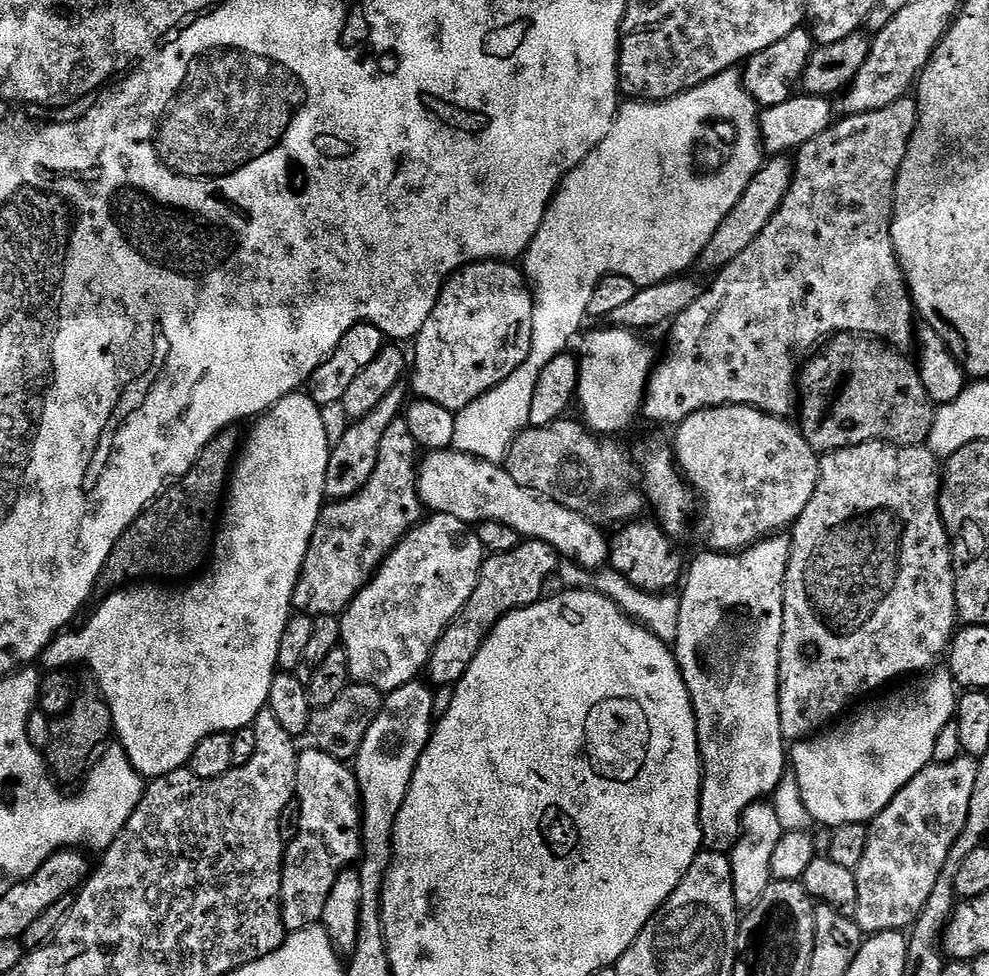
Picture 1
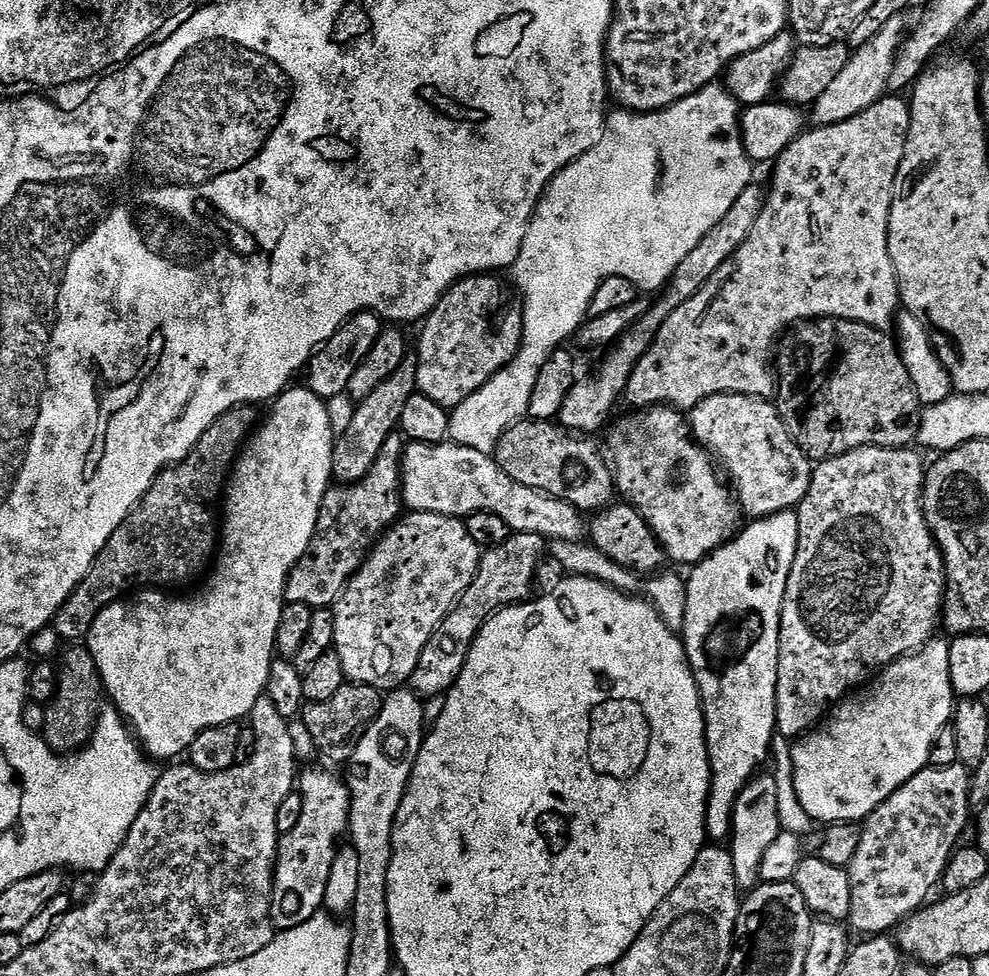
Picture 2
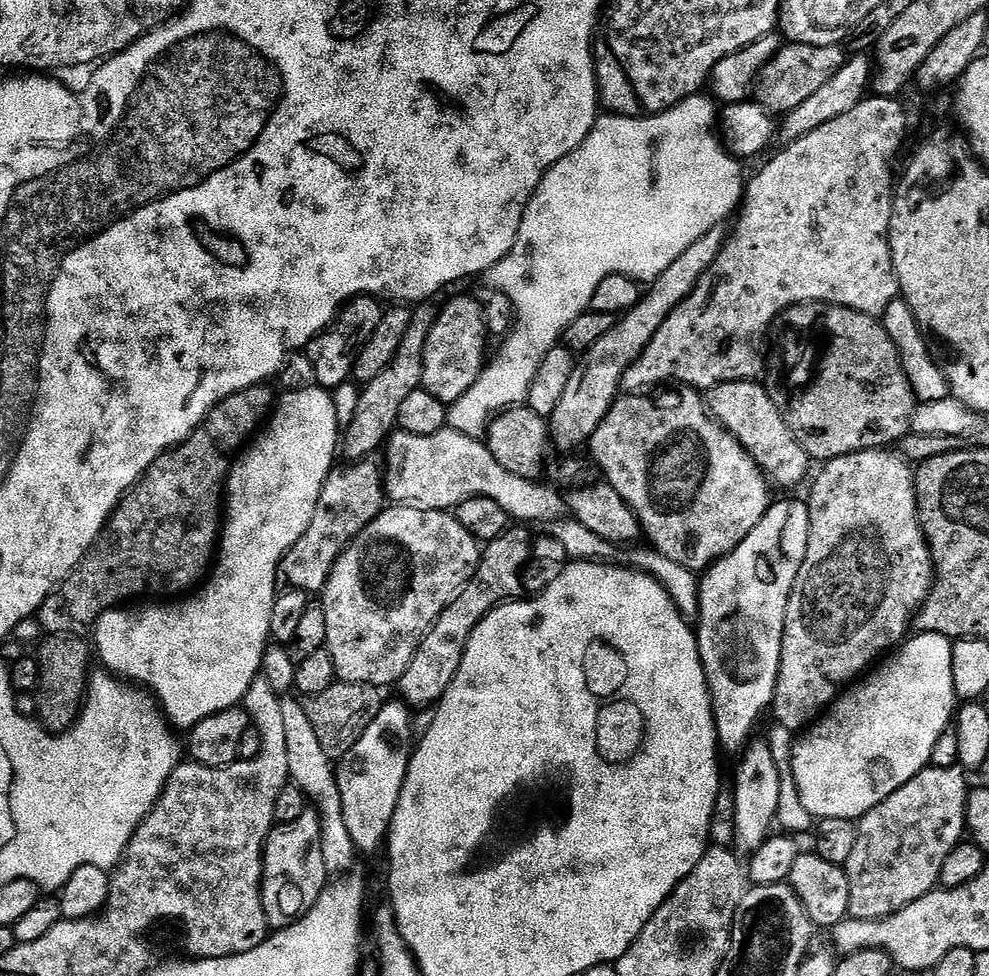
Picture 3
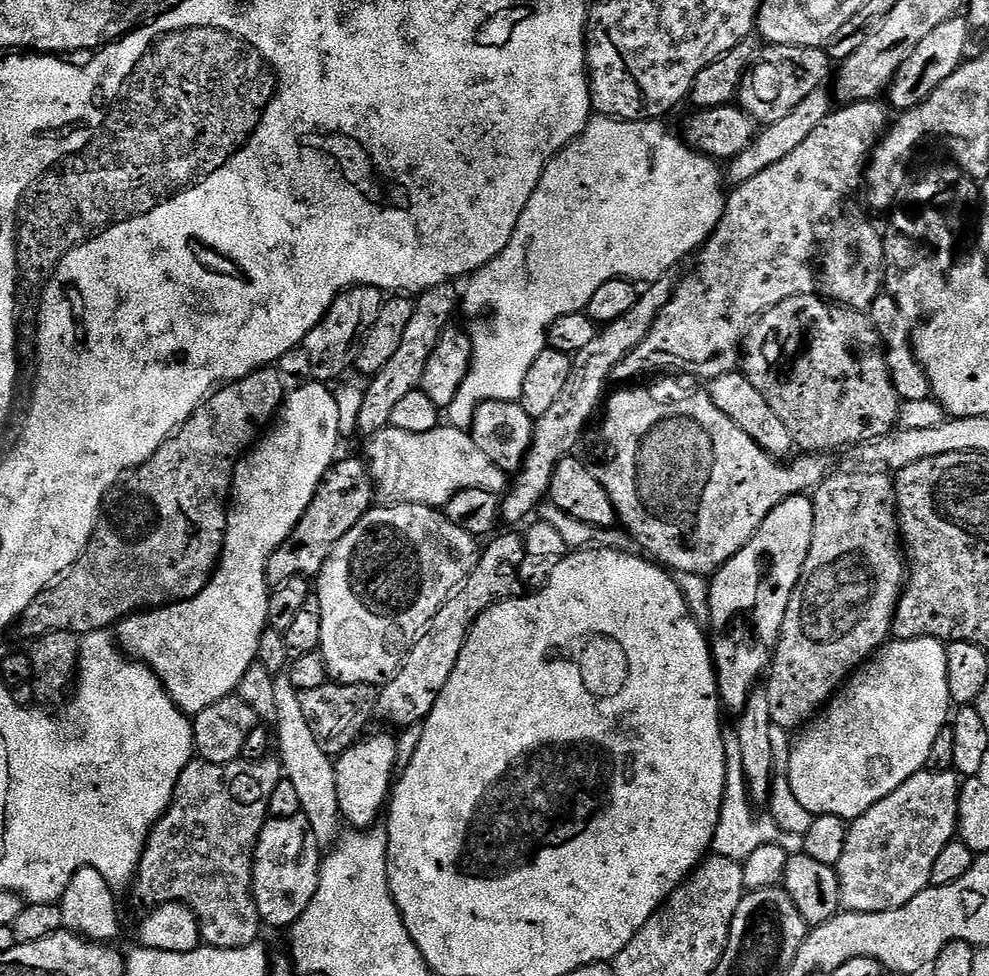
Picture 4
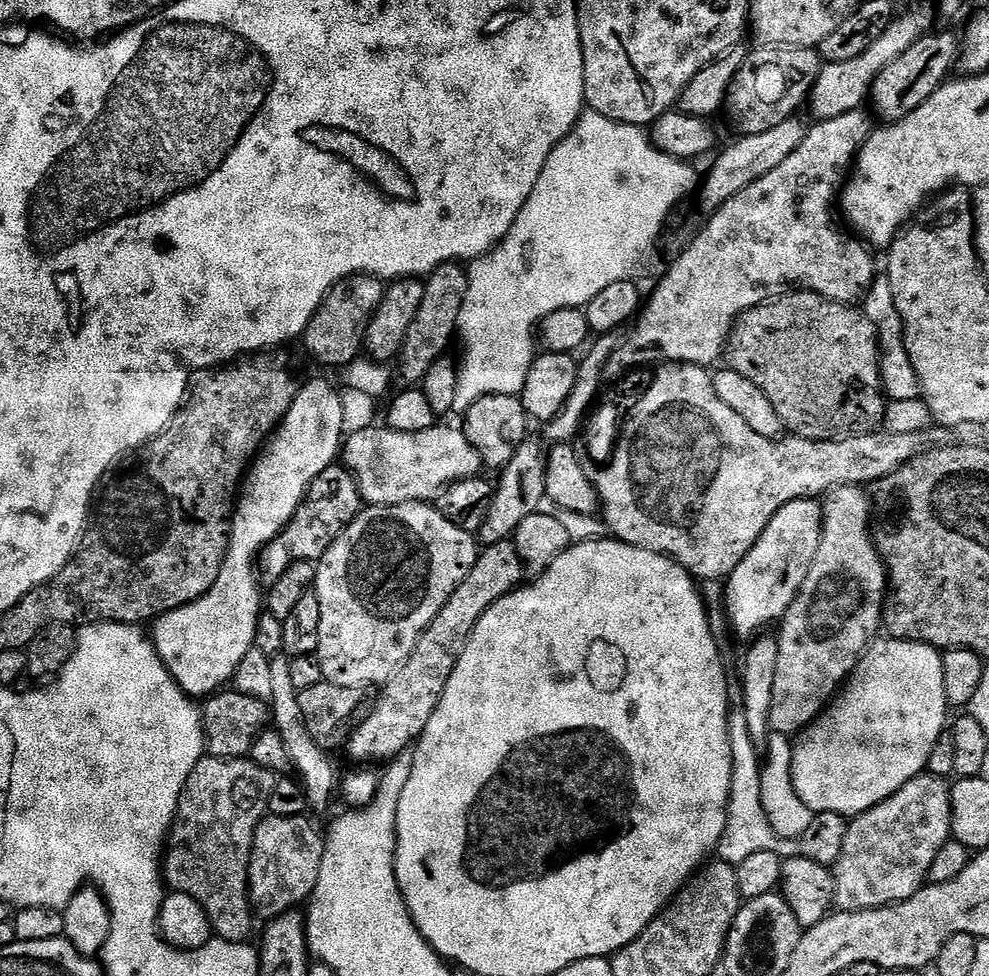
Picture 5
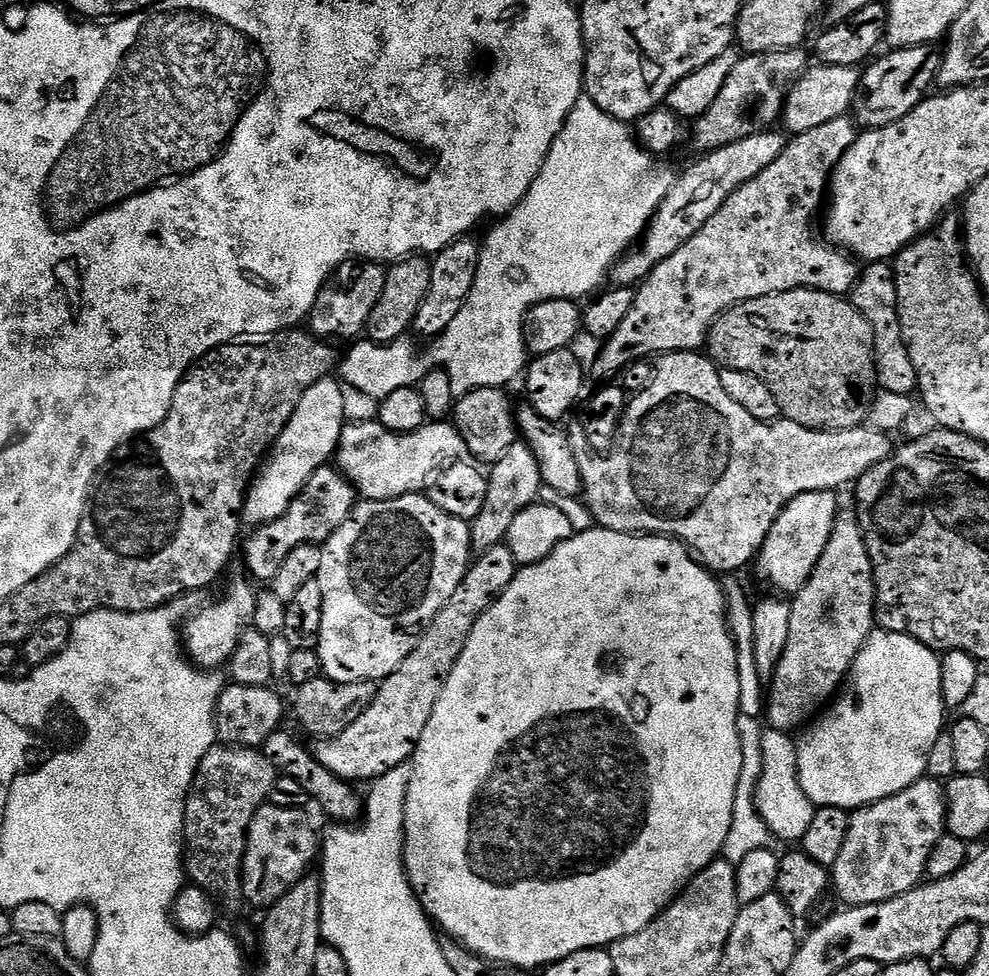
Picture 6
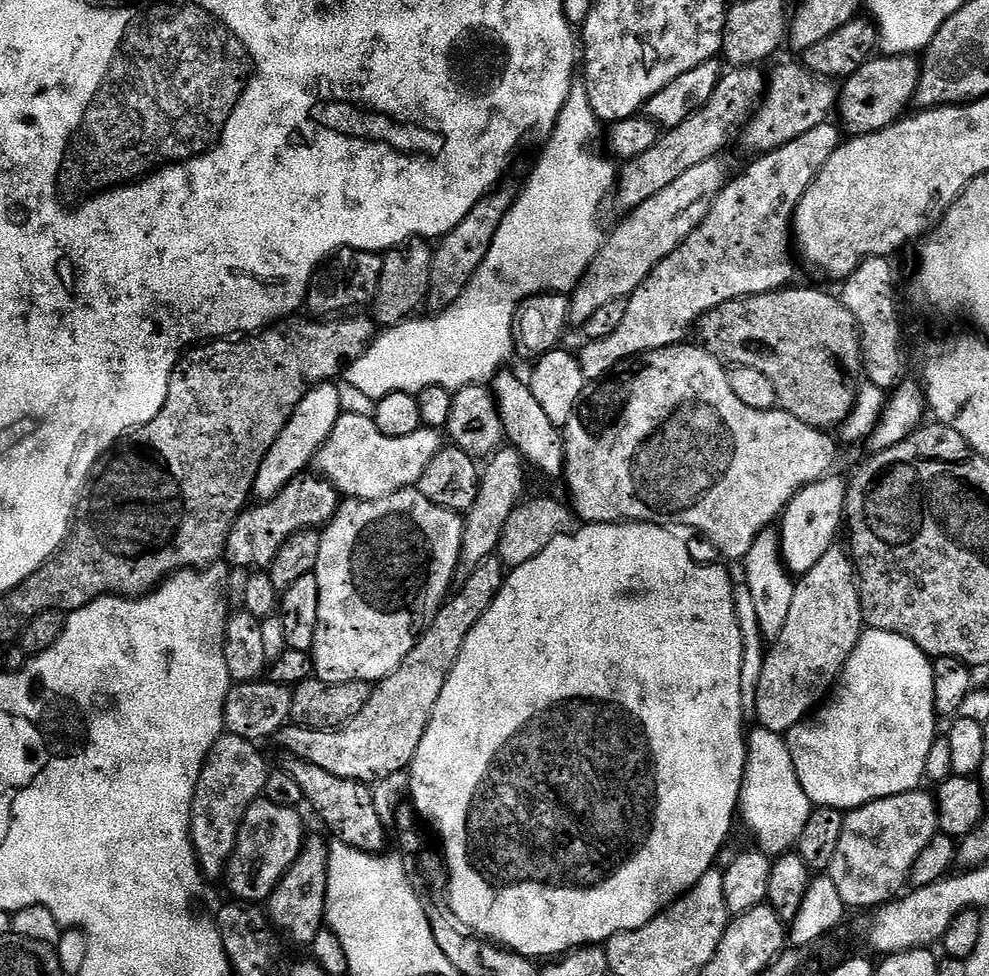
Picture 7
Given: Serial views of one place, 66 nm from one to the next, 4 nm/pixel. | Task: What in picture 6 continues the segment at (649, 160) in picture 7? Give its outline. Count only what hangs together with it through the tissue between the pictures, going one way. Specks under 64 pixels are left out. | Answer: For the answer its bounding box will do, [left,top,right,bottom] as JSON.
[690,48,810,154]

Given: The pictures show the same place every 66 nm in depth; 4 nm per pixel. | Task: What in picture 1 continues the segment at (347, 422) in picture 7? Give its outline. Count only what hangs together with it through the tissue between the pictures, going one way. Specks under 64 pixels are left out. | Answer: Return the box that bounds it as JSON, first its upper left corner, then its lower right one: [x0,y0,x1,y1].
[416,448,609,570]

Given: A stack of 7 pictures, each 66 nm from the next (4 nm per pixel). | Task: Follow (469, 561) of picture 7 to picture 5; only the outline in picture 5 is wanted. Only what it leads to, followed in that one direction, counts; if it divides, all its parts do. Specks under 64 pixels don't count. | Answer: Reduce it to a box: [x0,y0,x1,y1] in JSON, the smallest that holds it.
[478,438,547,546]

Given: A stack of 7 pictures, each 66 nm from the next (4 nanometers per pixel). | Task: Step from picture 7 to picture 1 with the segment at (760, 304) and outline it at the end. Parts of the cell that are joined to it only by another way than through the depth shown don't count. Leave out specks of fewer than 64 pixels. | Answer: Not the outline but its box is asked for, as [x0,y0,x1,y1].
[798,332,936,454]

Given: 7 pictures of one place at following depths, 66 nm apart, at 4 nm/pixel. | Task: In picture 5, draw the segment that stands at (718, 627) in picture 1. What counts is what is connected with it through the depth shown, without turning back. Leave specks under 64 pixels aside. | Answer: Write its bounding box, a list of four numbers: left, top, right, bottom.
[727,499,824,642]

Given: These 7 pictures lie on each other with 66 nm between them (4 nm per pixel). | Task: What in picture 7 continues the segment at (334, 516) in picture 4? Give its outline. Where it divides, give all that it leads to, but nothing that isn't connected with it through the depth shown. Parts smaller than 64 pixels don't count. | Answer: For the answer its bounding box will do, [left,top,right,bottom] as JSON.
[222,474,342,570]

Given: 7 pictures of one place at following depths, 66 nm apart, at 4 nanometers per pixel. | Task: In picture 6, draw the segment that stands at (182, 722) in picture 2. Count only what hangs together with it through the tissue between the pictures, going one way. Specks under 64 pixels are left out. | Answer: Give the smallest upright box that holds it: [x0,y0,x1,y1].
[182,378,346,670]

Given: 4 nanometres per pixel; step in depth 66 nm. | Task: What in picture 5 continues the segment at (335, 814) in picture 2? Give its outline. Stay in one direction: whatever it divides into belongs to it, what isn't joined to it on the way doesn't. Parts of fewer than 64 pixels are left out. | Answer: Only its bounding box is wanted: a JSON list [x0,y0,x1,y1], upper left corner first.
[248,814,325,917]

